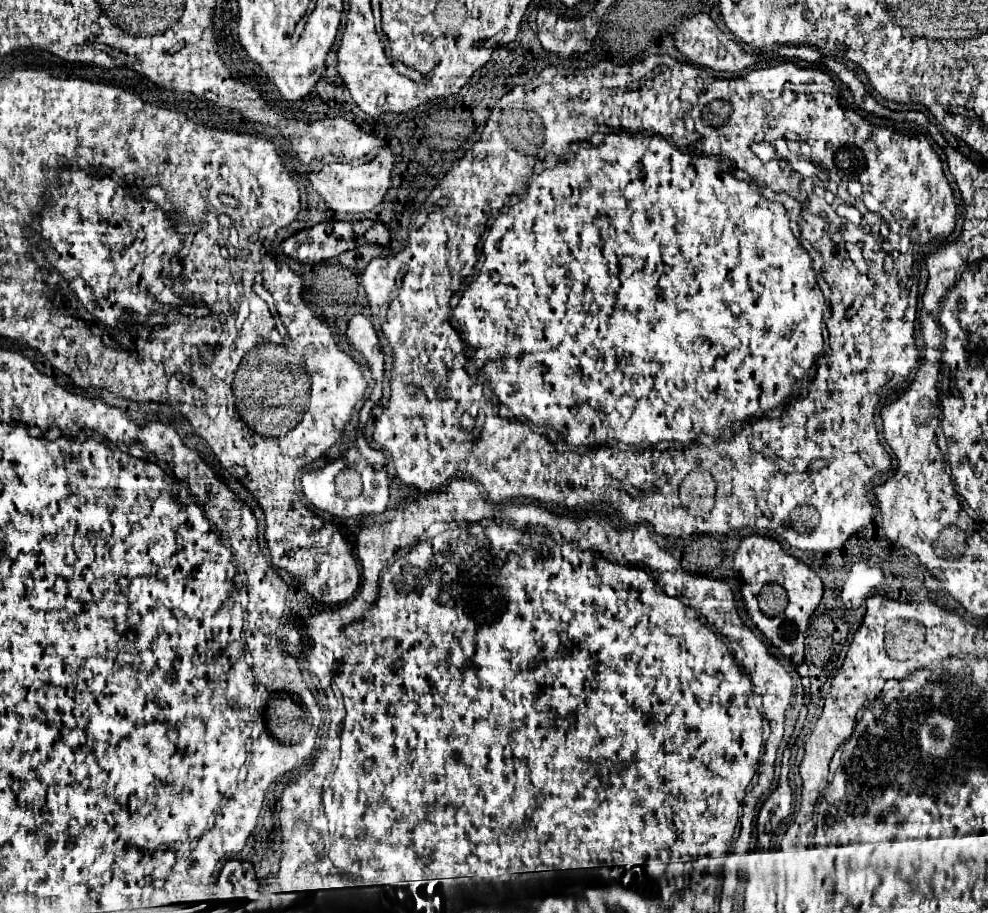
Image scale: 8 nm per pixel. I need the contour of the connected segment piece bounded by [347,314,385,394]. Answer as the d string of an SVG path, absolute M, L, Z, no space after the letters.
M361 314L353 316L349 322L349 328L347 328L347 340L357 352L361 352L365 356L365 360L371 368L373 380L375 380L375 394L377 394L377 390L381 390L381 382L383 382L385 354L381 350L379 336L377 336L371 320Z

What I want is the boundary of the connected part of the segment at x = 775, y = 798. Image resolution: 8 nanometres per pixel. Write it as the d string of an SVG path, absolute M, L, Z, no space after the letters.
M779 780L778 786L771 796L765 800L761 812L759 812L759 840L757 840L757 848L759 850L767 850L769 848L769 840L771 840L771 832L767 832L767 824L773 824L773 828L789 814L791 810L791 788L787 780Z

